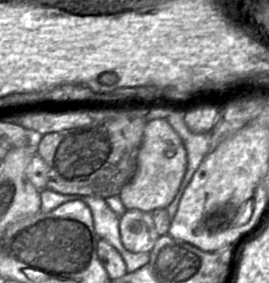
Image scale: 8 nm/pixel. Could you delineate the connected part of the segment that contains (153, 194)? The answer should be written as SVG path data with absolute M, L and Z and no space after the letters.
M166 119L147 123L137 157L134 177L121 190L119 197L127 210L152 212L166 209L175 198L187 167L187 154L180 136Z

